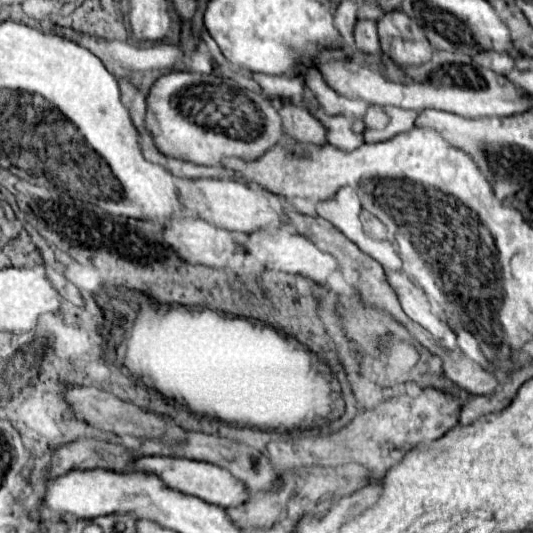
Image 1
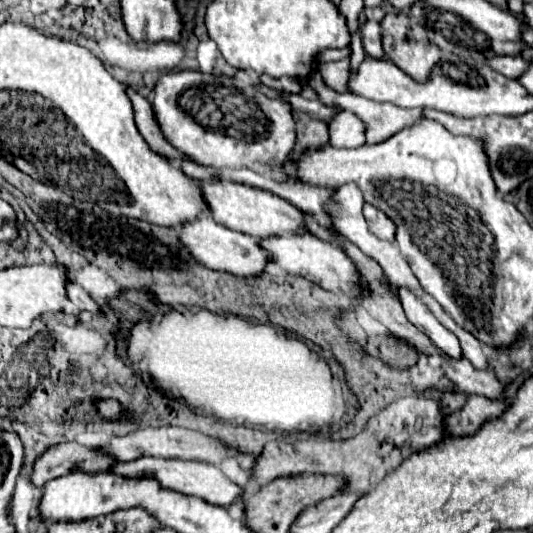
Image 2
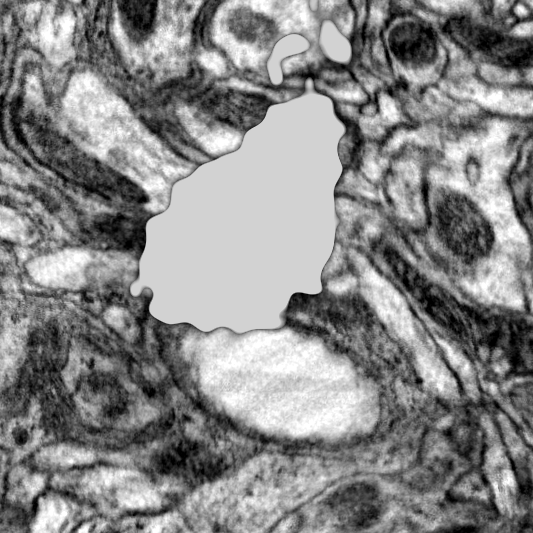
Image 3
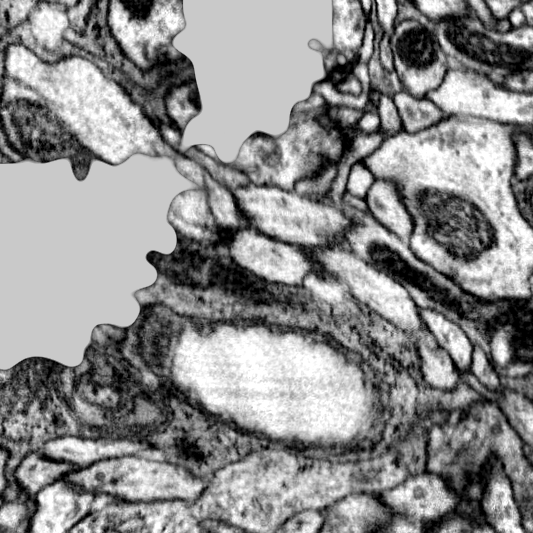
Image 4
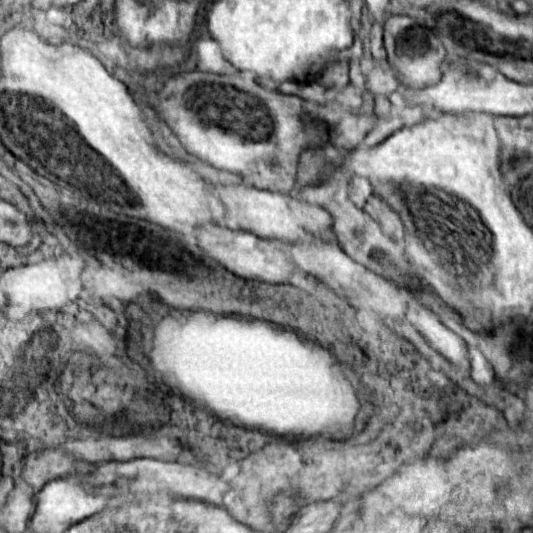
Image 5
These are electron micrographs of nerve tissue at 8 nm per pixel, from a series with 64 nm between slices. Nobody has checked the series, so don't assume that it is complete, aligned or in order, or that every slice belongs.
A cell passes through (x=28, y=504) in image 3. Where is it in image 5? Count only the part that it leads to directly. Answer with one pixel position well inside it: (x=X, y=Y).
(x=55, y=463)

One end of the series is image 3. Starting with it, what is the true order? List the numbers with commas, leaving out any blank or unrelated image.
3, 4, 5, 2, 1

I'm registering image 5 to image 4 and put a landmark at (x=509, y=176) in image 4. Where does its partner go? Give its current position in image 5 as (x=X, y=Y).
(x=506, y=172)

